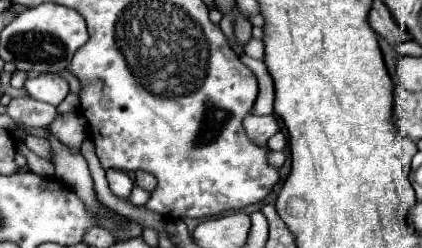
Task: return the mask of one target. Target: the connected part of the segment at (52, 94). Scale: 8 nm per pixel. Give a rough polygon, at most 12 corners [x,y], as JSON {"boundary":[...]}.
{"boundary":[[41,74],[25,82],[35,100],[57,106],[69,94],[59,74]]}

